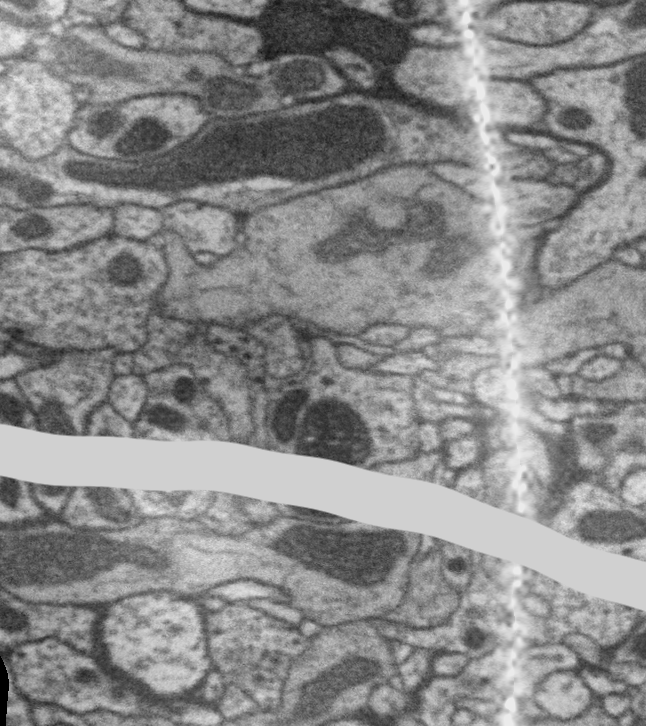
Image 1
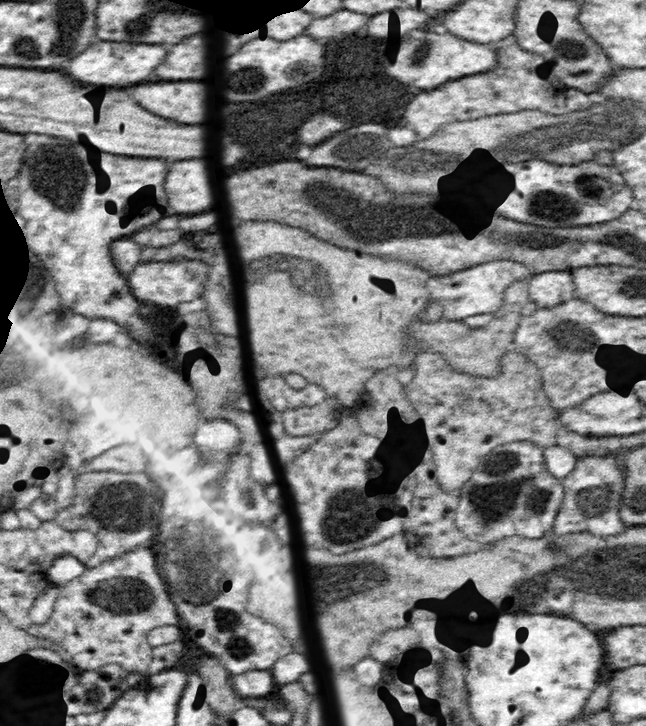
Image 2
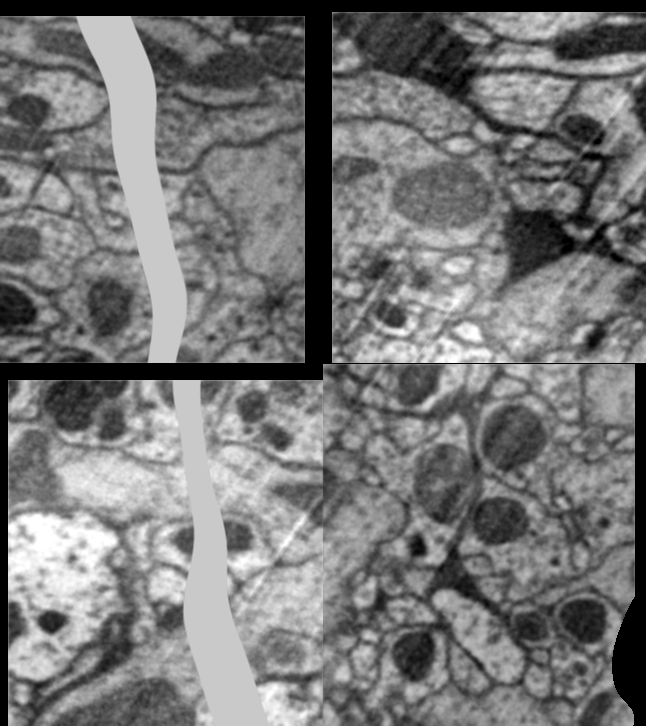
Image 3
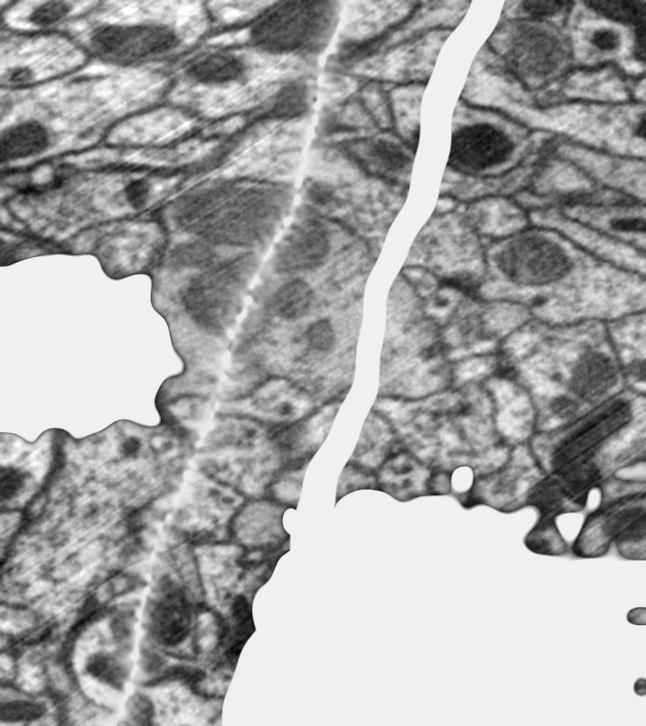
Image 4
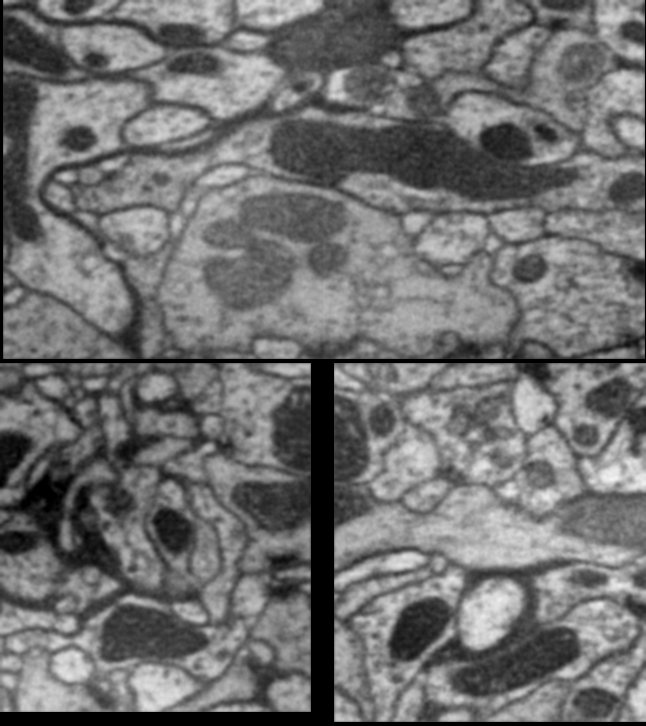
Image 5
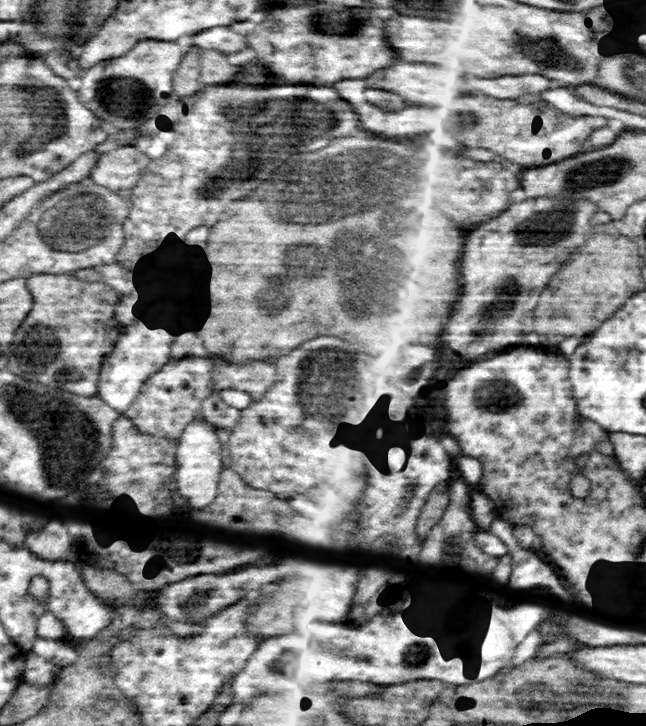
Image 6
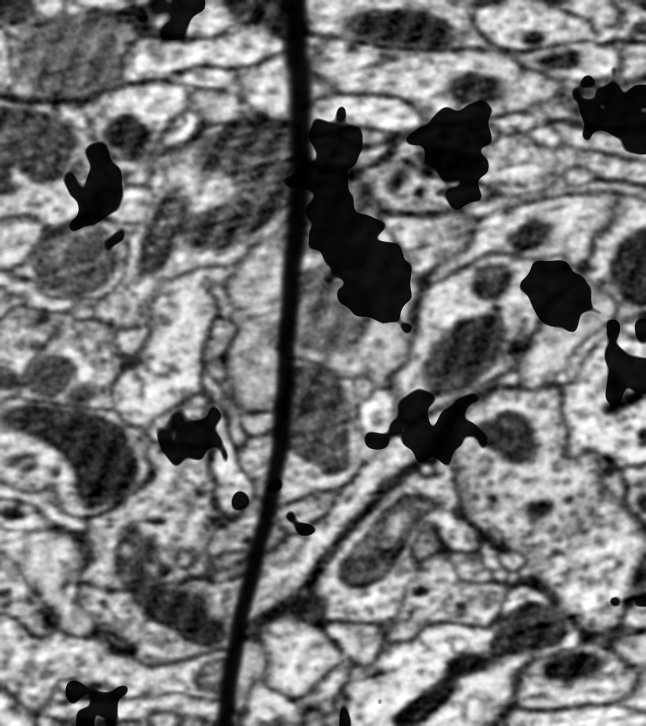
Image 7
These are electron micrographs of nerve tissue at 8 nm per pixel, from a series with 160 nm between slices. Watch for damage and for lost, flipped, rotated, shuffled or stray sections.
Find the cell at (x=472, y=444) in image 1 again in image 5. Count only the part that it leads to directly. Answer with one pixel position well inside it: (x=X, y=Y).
(x=188, y=467)

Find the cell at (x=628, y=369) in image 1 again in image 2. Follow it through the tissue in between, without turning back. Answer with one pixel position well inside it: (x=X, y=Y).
(x=126, y=460)

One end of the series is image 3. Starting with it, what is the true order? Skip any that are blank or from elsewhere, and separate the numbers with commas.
3, 2, 1, 5, 4, 6, 7

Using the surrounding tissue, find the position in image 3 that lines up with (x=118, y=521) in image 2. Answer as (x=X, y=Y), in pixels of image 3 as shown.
(x=517, y=445)

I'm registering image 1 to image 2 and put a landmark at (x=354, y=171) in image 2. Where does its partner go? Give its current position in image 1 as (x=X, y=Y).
(x=320, y=104)

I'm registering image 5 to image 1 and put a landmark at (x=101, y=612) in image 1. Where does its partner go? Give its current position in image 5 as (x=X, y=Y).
(x=551, y=580)

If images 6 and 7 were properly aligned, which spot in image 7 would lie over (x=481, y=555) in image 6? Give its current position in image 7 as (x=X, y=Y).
(x=477, y=581)

